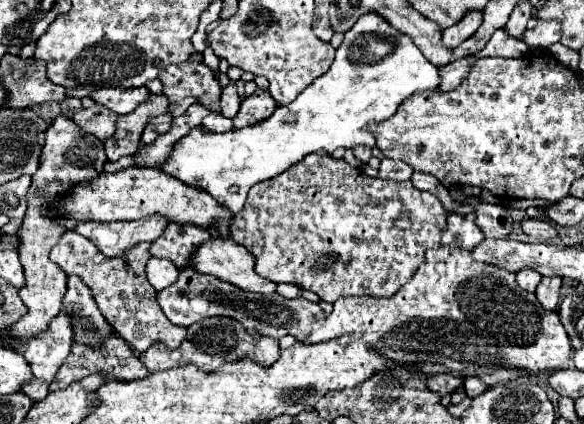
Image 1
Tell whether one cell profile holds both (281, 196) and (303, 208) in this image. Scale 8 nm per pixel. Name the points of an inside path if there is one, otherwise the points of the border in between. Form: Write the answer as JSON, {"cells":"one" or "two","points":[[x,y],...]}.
{"cells":"one","points":[[291,205]]}

